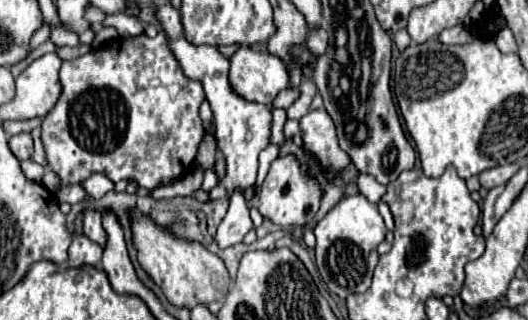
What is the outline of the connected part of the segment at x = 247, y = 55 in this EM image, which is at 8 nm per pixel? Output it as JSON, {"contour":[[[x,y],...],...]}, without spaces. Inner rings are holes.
{"contour":[[[240,47],[230,59],[230,85],[248,101],[270,107],[288,83],[290,75],[286,65],[272,53]]]}

